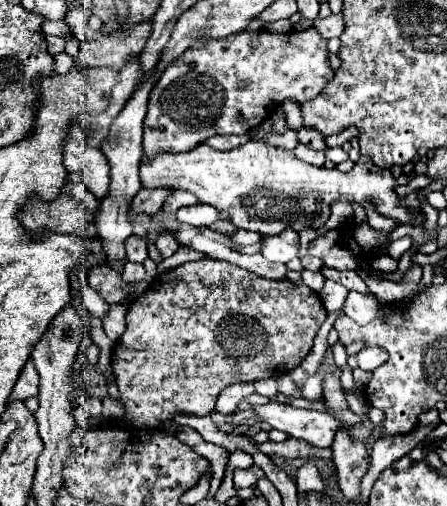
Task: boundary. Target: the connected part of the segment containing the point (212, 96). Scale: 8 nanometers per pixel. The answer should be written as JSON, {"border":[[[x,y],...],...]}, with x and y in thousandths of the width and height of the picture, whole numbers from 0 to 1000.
{"border":[[[685,57],[685,61],[653,61],[653,65],[600,65],[600,61],[573,61],[573,65],[523,65],[523,69],[510,69],[501,77],[474,77],[465,81],[461,89],[447,89],[438,85],[434,97],[421,97],[412,109],[403,109],[394,121],[380,125],[380,132],[367,136],[362,152],[353,156],[353,164],[345,168],[340,184],[336,184],[336,200],[331,200],[331,223],[322,231],[322,302],[353,302],[353,298],[385,298],[385,302],[398,302],[398,298],[425,298],[434,294],[438,287],[456,283],[465,271],[479,271],[479,267],[541,267],[541,263],[555,263],[564,255],[573,255],[595,231],[600,231],[600,219],[604,211],[613,208],[626,208],[635,204],[640,196],[662,196],[667,204],[685,204],[685,200],[698,200],[702,192],[711,192],[711,184],[725,176],[725,168],[738,160],[738,152],[747,148],[747,140],[738,136],[734,128],[734,97],[729,97],[729,77],[702,57]]]}

